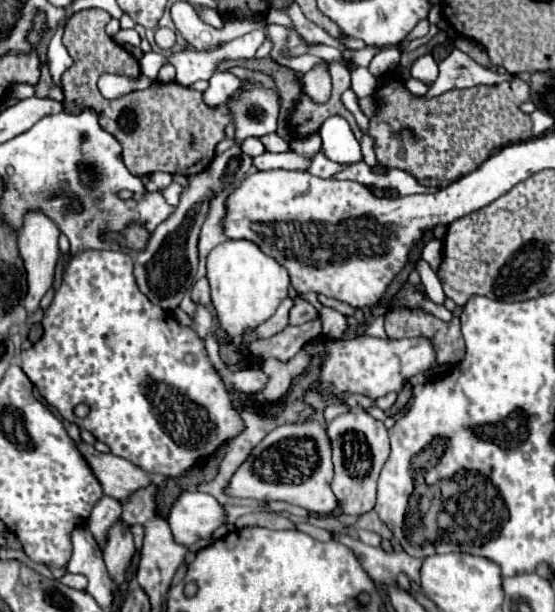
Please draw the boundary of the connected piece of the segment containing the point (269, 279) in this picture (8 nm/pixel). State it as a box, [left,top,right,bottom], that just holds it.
[207,240,289,338]

